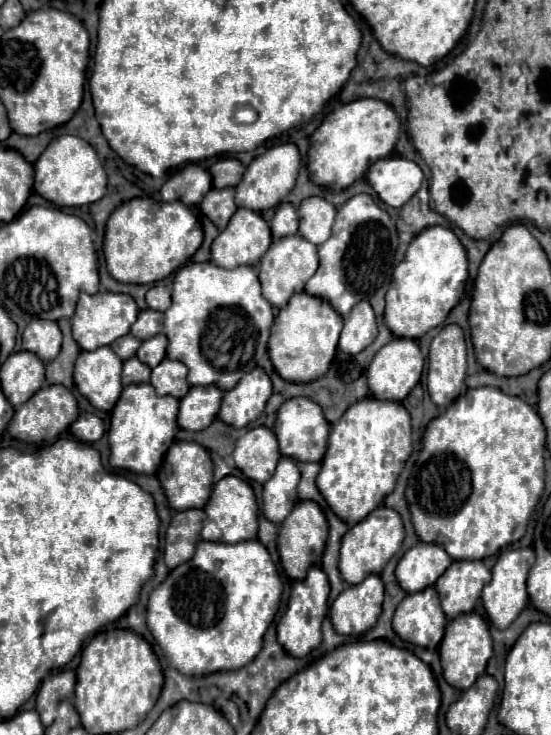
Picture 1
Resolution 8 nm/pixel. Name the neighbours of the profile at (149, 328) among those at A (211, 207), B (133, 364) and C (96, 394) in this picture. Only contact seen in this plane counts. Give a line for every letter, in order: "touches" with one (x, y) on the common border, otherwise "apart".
A: apart
B: apart
C: apart

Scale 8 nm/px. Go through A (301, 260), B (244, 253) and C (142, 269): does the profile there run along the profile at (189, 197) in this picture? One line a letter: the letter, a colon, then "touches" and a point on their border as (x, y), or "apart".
A: apart
B: apart
C: touches (177, 200)

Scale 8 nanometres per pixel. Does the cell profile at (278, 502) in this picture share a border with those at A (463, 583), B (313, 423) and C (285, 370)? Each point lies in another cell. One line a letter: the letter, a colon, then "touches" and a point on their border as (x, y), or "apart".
A: apart
B: touches (290, 457)
C: apart

